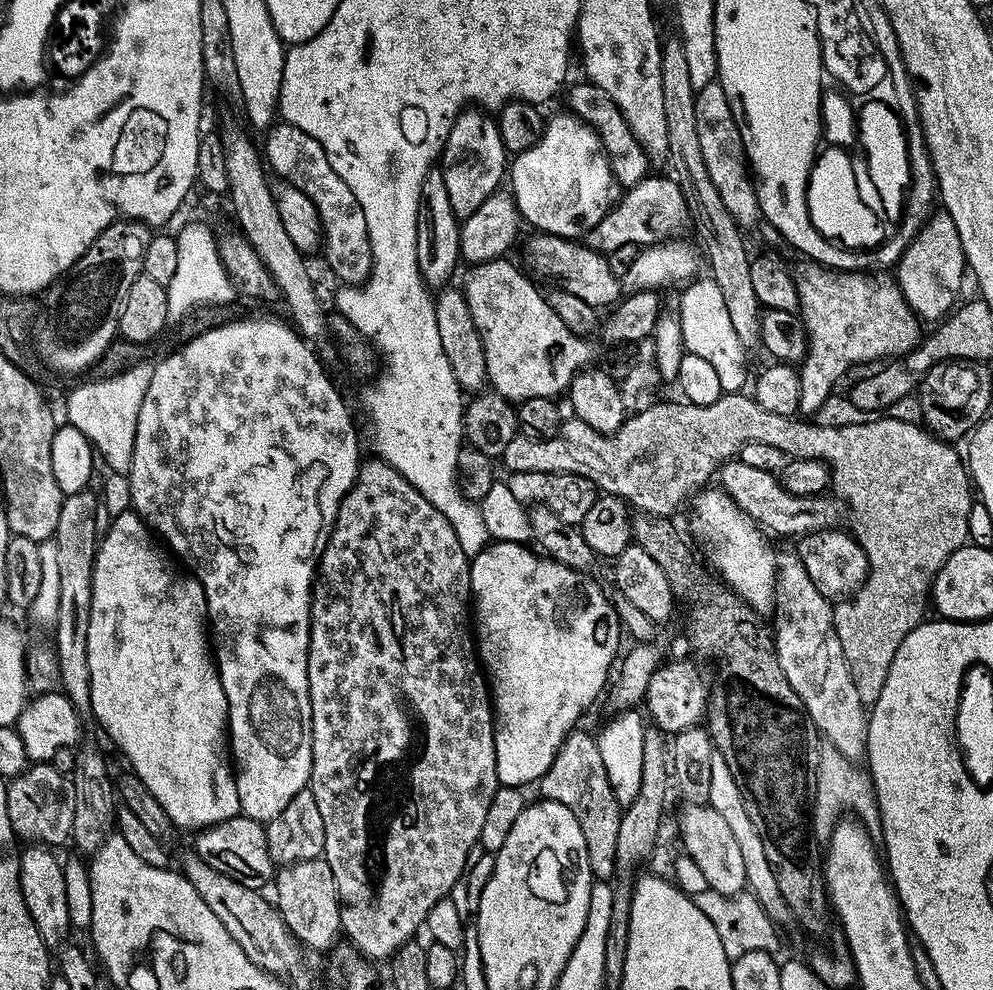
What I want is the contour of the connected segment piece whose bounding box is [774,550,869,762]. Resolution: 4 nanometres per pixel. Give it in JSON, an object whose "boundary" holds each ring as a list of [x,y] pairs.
{"boundary":[[[781,551],[776,557],[776,599],[774,601],[774,639],[778,666],[782,666],[782,674],[786,674],[786,682],[794,686],[794,694],[802,698],[808,719],[816,723],[816,731],[827,743],[834,746],[846,759],[860,762],[868,751],[868,717],[866,706],[858,698],[858,690],[854,690],[854,682],[850,678],[850,670],[846,666],[846,658],[842,654],[842,642],[838,642],[838,634],[834,630],[832,617],[833,601],[829,600],[810,582],[810,574],[806,574],[806,566],[802,566],[795,551]]]}

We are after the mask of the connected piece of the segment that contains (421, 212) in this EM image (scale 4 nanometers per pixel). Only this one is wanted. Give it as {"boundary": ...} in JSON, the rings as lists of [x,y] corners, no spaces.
{"boundary":[[[433,166],[422,182],[422,194],[418,198],[418,268],[425,285],[429,289],[439,290],[449,283],[448,280],[462,264],[460,255],[461,221],[450,206],[449,191],[439,167]]]}

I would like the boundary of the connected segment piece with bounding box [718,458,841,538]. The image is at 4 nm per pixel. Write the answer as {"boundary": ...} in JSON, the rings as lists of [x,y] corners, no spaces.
{"boundary":[[[738,458],[727,460],[719,466],[718,484],[750,519],[769,533],[777,532],[780,536],[799,538],[808,532],[832,530],[839,525],[836,523],[840,520],[841,505],[831,495],[799,497],[798,494],[790,494],[773,473],[746,466],[746,462]]]}

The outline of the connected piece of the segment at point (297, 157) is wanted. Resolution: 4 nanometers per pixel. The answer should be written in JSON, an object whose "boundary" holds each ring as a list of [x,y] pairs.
{"boundary":[[[280,122],[273,125],[265,136],[264,158],[271,171],[298,186],[318,210],[322,225],[322,256],[332,264],[340,264],[340,276],[345,285],[363,285],[372,272],[372,251],[370,234],[366,230],[366,214],[362,214],[358,198],[354,197],[350,186],[330,166],[322,146],[305,131],[293,124]]]}

